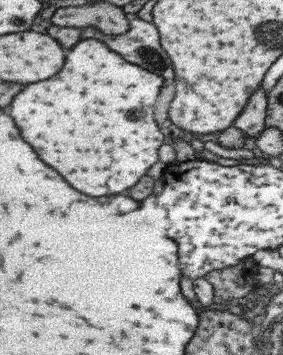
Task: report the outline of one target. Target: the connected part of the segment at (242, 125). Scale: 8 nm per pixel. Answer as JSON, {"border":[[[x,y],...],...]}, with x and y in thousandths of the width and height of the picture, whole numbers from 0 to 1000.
{"border":[[[912,248],[876,293],[869,293],[869,310],[837,327],[820,355],[866,380],[866,386],[894,386],[905,392],[933,366],[933,332],[936,332],[936,301],[943,293],[940,265]]]}

